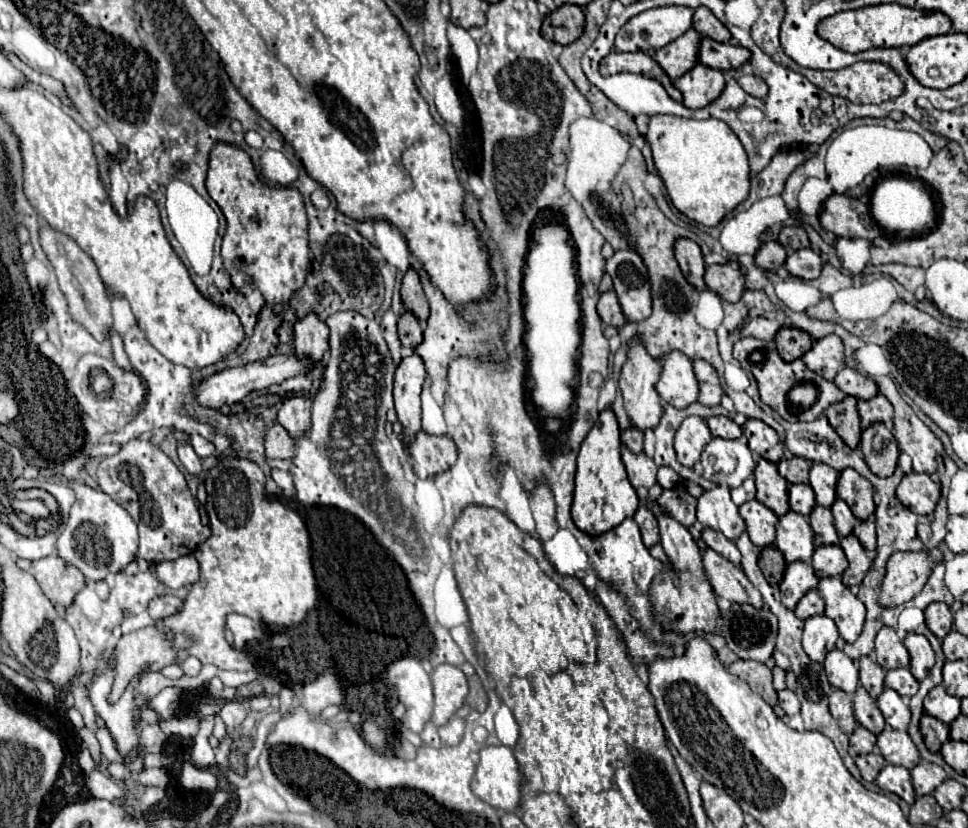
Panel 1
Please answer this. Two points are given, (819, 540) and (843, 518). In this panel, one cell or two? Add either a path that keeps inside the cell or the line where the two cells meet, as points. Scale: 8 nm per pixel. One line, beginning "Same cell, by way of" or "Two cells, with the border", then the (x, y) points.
Two cells, with the border (830, 508), (833, 514), (834, 526), (836, 527), (839, 536), (839, 541)

